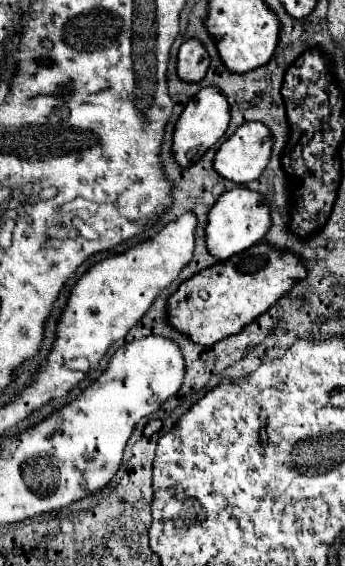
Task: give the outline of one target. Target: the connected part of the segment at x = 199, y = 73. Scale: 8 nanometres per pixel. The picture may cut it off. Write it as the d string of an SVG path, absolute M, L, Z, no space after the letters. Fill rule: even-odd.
M187 39L179 49L179 63L177 63L179 77L183 81L201 81L207 69L209 57L205 53L205 45L199 39Z

